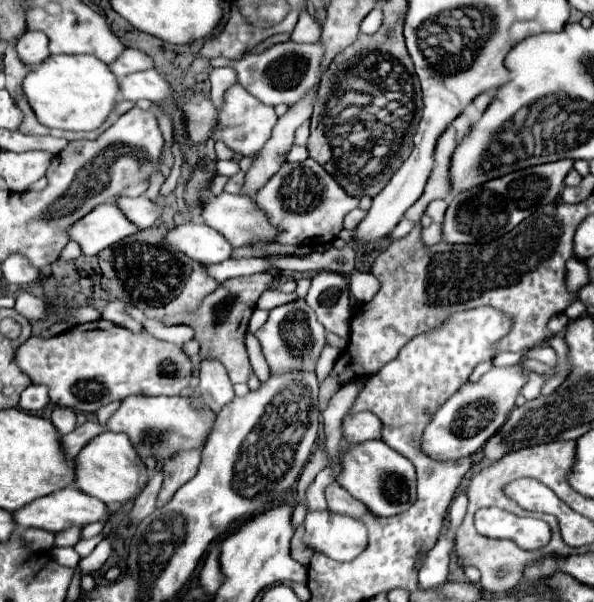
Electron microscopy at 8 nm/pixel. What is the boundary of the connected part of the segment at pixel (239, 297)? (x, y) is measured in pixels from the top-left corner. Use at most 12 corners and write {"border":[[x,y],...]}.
{"border":[[274,275],[228,279],[194,313],[200,355],[232,383],[252,373],[244,335]]}

